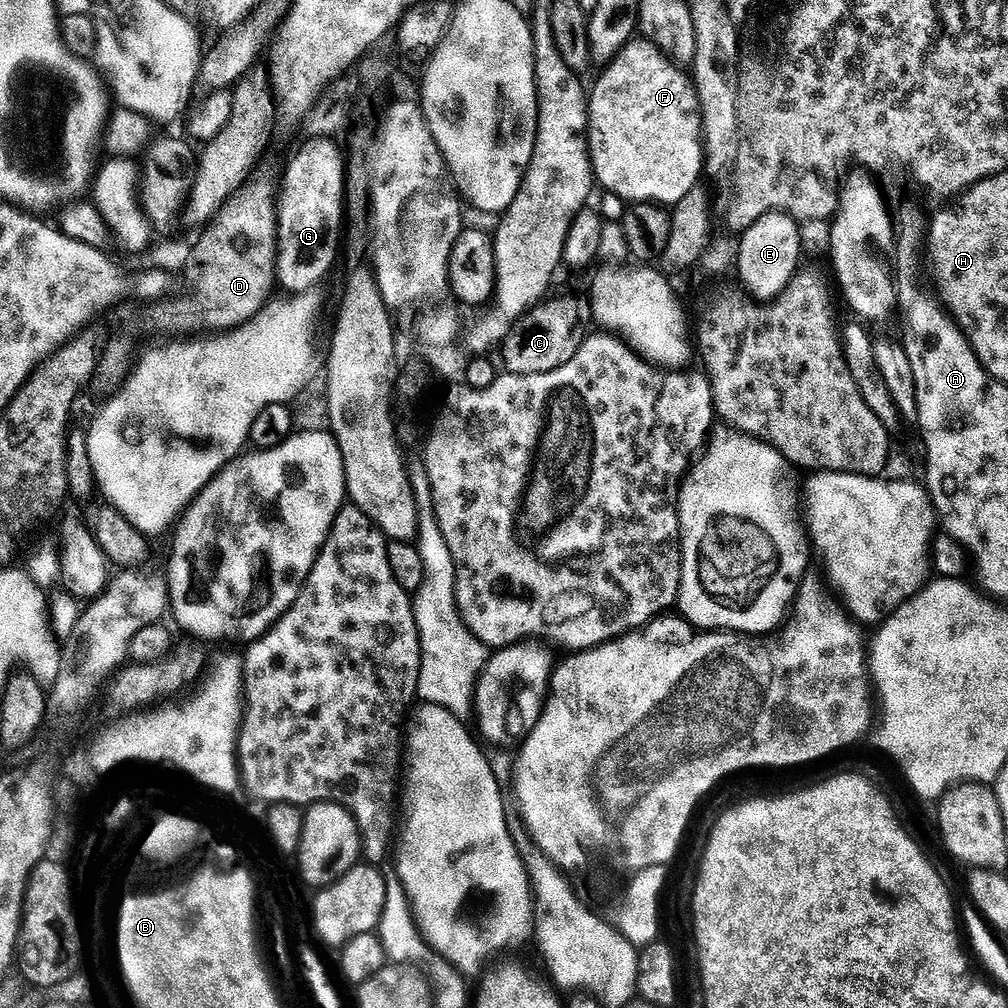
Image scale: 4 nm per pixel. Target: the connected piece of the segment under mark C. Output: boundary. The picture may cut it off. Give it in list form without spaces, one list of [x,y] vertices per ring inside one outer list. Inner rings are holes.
[[[572,296],[545,299],[514,324],[502,345],[504,364],[514,376],[546,374],[566,366],[580,349],[580,304]]]

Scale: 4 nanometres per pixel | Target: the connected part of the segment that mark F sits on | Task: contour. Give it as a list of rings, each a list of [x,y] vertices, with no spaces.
[[[647,38],[633,39],[627,44],[611,64],[603,69],[600,81],[590,88],[590,99],[588,101],[588,152],[592,155],[592,171],[599,187],[605,193],[618,195],[625,202],[639,202],[641,204],[659,204],[661,206],[675,206],[680,199],[685,198],[692,188],[701,183],[704,171],[704,145],[702,143],[702,121],[700,119],[700,99],[696,97],[693,81],[683,73],[669,57],[665,56],[655,44],[651,44]]]

